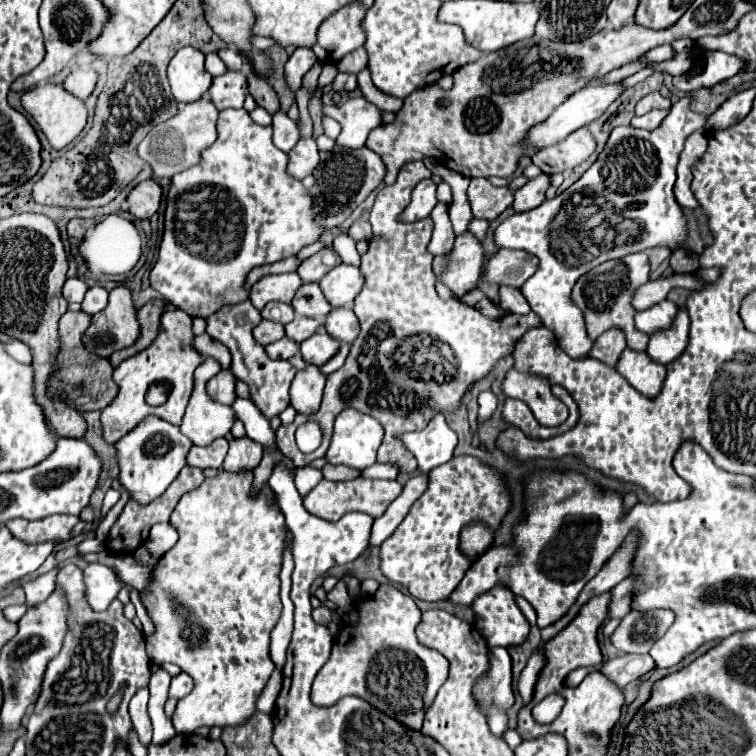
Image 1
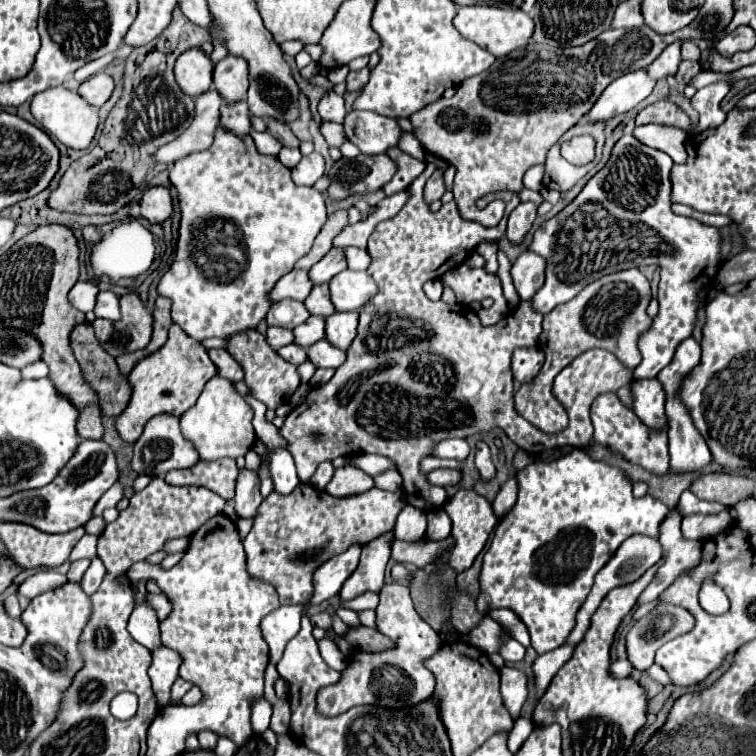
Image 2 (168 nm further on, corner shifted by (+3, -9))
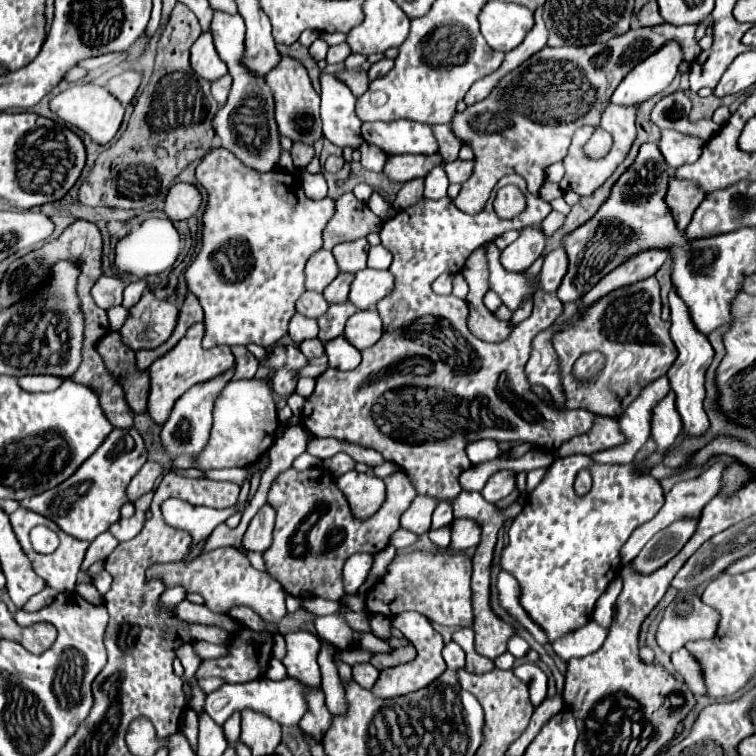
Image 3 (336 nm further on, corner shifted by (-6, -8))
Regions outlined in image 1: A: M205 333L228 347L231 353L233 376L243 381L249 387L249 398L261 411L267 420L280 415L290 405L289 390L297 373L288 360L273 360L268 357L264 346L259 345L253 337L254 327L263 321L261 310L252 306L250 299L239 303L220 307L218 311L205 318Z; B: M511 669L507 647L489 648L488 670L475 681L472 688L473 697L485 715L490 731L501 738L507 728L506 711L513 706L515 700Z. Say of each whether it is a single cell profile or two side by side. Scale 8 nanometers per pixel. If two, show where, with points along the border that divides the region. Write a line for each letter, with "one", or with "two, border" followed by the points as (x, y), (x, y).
A: one
B: one

